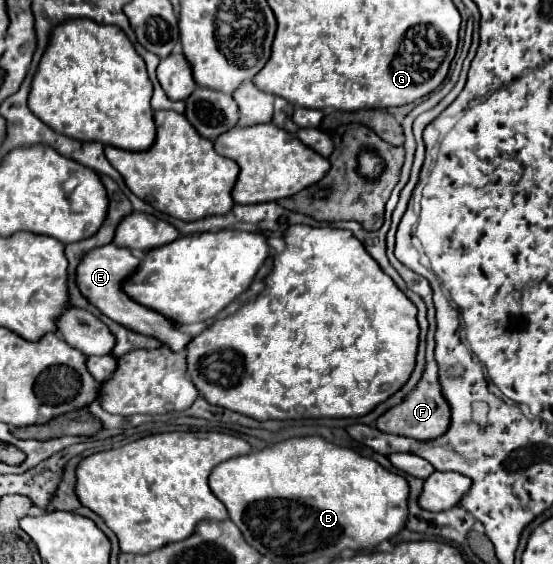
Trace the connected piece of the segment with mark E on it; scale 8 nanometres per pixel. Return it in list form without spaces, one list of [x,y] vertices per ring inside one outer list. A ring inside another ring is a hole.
[[[105,244],[101,248],[93,248],[81,258],[81,262],[75,270],[77,288],[107,318],[111,318],[111,320],[115,320],[115,322],[119,322],[125,328],[131,328],[135,332],[155,336],[161,344],[167,344],[171,350],[183,350],[187,346],[187,342],[191,340],[189,334],[179,332],[171,320],[163,318],[161,314],[155,314],[149,308],[139,306],[125,292],[121,292],[121,282],[127,278],[127,274],[131,274],[135,270],[135,266],[139,266],[139,262],[141,260],[131,250],[115,246],[115,244]]]

